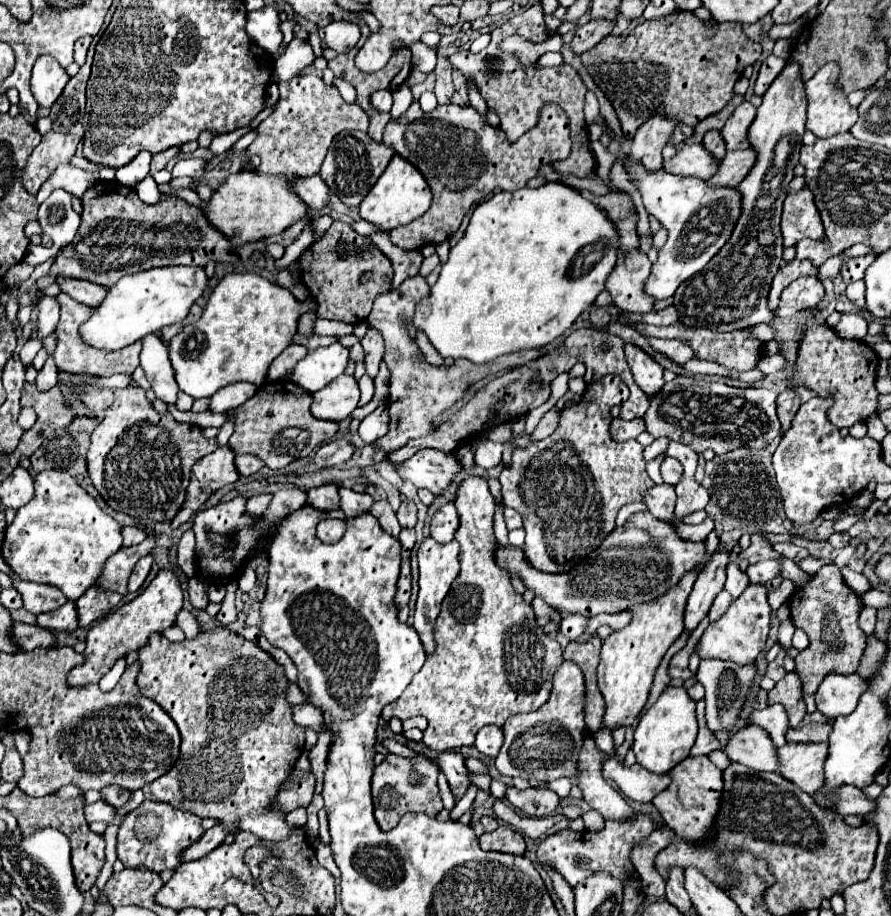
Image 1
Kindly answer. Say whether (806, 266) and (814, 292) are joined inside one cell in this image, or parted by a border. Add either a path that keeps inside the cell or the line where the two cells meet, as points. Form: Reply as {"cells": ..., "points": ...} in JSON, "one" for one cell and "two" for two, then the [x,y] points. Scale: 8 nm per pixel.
{"cells":"two","points":[[777,316],[777,308],[781,305],[782,293],[784,289],[790,286],[792,281],[803,276],[820,275]]}

